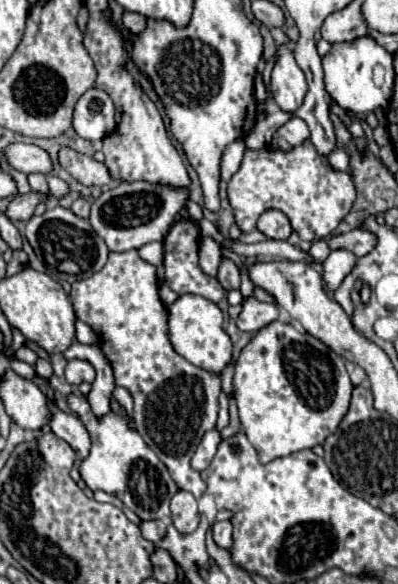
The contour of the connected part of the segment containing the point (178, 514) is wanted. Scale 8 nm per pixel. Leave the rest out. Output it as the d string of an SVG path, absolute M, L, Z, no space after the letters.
M179 490L171 498L171 518L173 518L173 526L179 532L183 532L183 534L193 532L199 524L199 512L197 512L195 496L185 492L185 490Z

